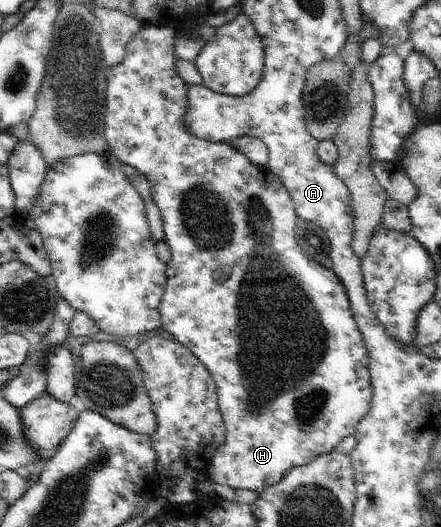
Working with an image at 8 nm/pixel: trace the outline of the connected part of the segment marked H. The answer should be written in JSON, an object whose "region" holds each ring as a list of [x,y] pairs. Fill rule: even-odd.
{"region":[[[169,25],[142,27],[127,44],[123,63],[106,71],[104,134],[109,143],[110,154],[116,157],[119,163],[127,163],[135,167],[151,183],[151,197],[153,203],[159,208],[163,220],[164,240],[172,251],[171,261],[167,264],[166,290],[160,305],[161,333],[187,347],[211,371],[217,383],[218,408],[222,415],[226,436],[225,443],[219,447],[215,452],[215,457],[209,463],[208,477],[213,482],[231,487],[231,489],[257,491],[283,481],[283,477],[291,469],[311,463],[320,455],[335,450],[347,436],[354,435],[357,424],[364,415],[367,415],[373,399],[373,385],[371,385],[369,371],[371,357],[367,351],[365,339],[354,319],[350,299],[343,282],[330,266],[319,265],[317,261],[307,257],[297,243],[295,221],[298,215],[293,207],[292,197],[281,183],[281,179],[269,171],[268,166],[259,167],[251,163],[245,155],[235,151],[228,142],[197,139],[187,131],[183,115],[187,113],[188,84],[175,70],[176,35],[176,30]]]}

